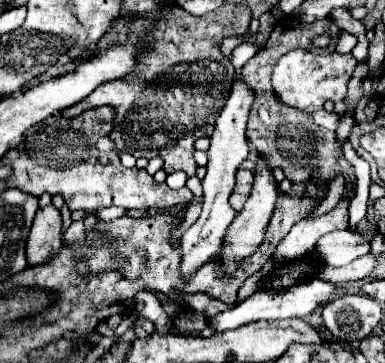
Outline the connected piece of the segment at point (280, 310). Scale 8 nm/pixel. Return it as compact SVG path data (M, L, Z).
M311 278L309 282L301 282L297 286L291 286L289 290L281 290L281 292L273 292L271 290L259 290L255 292L253 296L249 296L247 300L243 300L241 304L217 314L217 316L211 316L209 322L213 326L215 332L225 332L229 328L241 328L249 322L257 322L257 320L285 320L285 318L305 318L307 314L311 314L319 304L325 304L333 298L333 294L337 292L335 284L329 284L329 282L321 282L317 278Z

